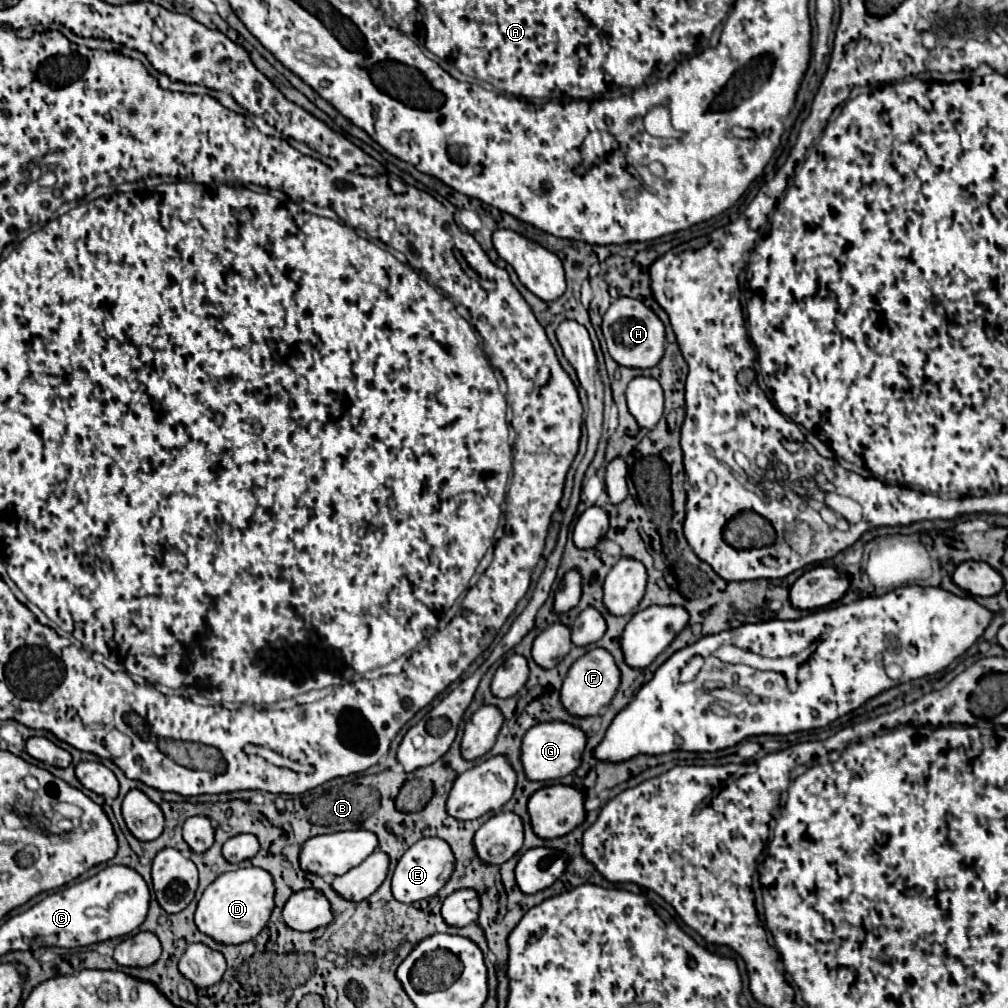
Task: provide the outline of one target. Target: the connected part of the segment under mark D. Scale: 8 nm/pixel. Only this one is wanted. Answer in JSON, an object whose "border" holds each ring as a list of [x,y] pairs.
{"border":[[[246,867],[246,869],[222,873],[202,893],[196,907],[194,923],[198,931],[212,937],[216,943],[242,945],[246,941],[252,941],[266,927],[274,907],[272,895],[274,895],[272,877],[264,869]]]}

